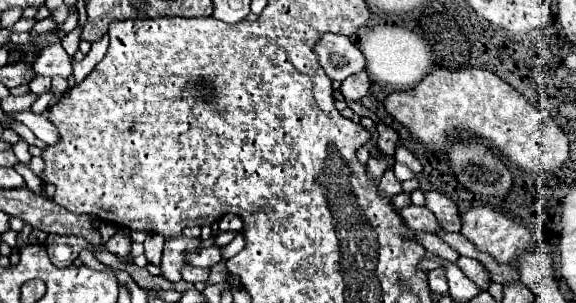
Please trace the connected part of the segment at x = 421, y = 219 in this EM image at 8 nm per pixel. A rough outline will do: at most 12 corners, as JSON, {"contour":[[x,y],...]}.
{"contour":[[407,206],[399,212],[415,232],[441,230],[431,210]]}

